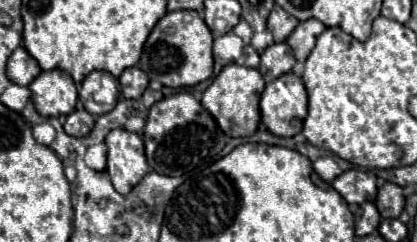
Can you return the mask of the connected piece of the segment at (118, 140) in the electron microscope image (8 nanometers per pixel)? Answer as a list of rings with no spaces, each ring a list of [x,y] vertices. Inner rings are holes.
[[[125,128],[111,130],[105,138],[107,144],[107,172],[119,194],[129,194],[133,186],[147,174],[147,158],[143,138]]]

